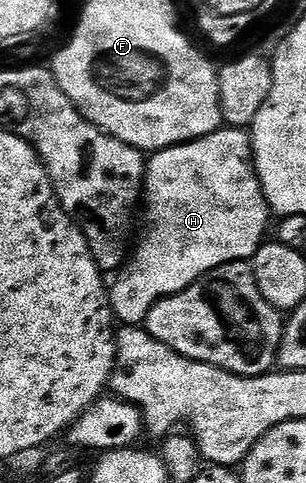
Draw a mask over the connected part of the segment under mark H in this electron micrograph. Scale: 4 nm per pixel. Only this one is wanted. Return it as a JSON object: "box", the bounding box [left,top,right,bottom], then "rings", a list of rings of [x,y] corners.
{"box":[108,128,272,326],"rings":[[[223,128],[203,138],[157,151],[147,161],[144,183],[146,227],[142,235],[140,230],[128,261],[117,271],[115,278],[118,279],[108,290],[110,309],[119,323],[128,326],[145,323],[148,312],[160,299],[184,292],[196,280],[224,264],[253,259],[254,253],[267,241],[266,229],[272,219],[258,173],[254,171],[253,157],[252,138],[245,129]]]}

